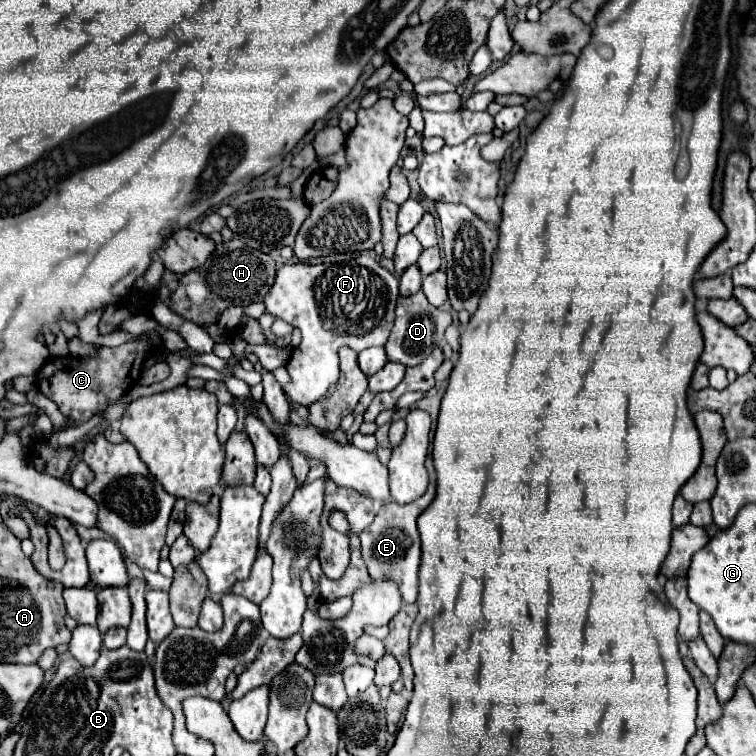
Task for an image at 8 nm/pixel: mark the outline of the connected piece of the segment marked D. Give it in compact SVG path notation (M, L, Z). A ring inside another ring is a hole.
M417 292L413 296L399 296L397 300L397 320L395 320L395 326L391 330L391 336L385 344L385 350L387 350L387 358L393 360L393 362L401 362L405 366L417 366L421 364L427 356L431 356L431 352L435 348L439 348L443 344L443 334L445 334L445 328L451 324L451 314L441 310L441 308L435 308L427 302L425 294L423 292Z

